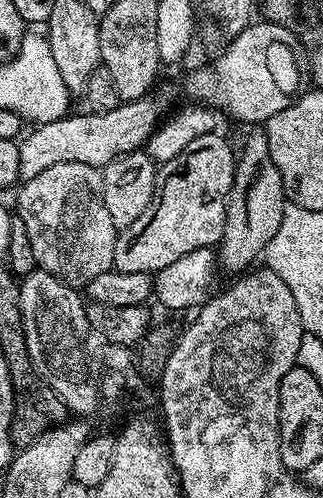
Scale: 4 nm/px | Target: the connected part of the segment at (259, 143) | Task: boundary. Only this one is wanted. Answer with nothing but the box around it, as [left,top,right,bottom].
[219,126,287,274]

